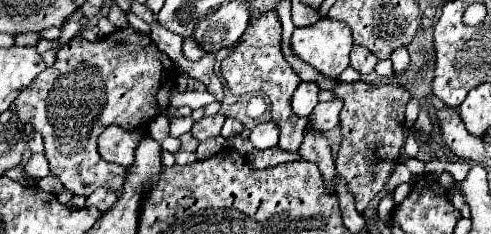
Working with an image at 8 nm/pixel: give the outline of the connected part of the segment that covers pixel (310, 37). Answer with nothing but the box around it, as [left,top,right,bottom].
[291,18,353,80]

